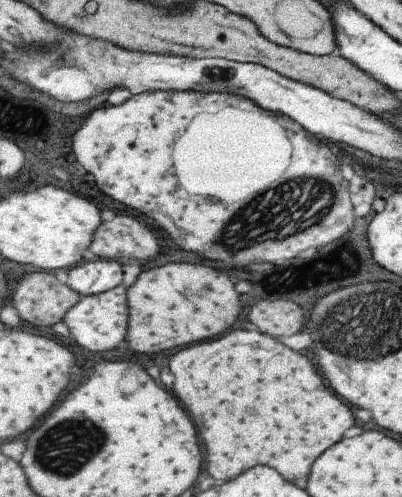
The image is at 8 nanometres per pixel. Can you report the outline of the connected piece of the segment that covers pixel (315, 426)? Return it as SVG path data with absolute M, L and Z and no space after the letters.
M233 330L229 336L183 348L169 362L175 376L173 392L193 420L197 420L197 430L207 452L207 470L219 480L235 478L257 464L277 468L287 480L305 478L311 462L353 424L347 404L327 390L309 360L269 334Z

